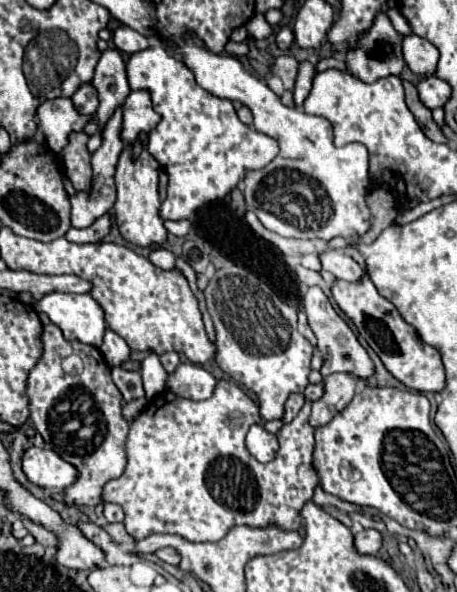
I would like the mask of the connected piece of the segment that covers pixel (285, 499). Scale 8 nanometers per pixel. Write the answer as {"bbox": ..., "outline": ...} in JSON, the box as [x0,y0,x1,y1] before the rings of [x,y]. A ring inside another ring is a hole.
{"bbox":[101,380,319,542],"outline":[[[217,380],[213,396],[201,402],[167,392],[159,394],[131,424],[127,438],[127,468],[123,476],[103,486],[101,500],[123,508],[125,530],[135,540],[147,538],[153,532],[169,532],[191,542],[213,542],[221,540],[237,524],[247,524],[251,528],[273,524],[285,532],[297,530],[301,526],[299,510],[311,500],[319,484],[317,470],[313,470],[311,442],[305,456],[275,456],[271,462],[261,464],[245,448],[245,434],[253,422],[259,422],[259,408],[235,382]]]}

